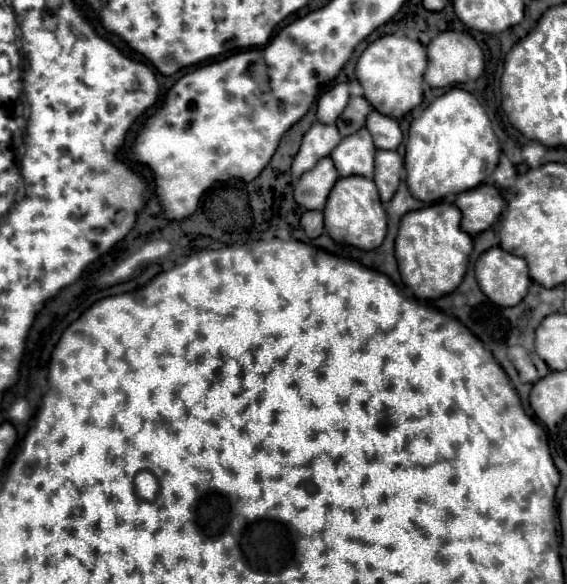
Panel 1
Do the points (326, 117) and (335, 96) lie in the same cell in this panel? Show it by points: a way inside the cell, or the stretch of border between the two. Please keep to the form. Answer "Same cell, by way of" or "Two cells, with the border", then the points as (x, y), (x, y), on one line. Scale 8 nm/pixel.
Same cell, by way of (332, 105)

